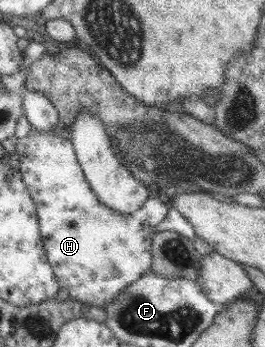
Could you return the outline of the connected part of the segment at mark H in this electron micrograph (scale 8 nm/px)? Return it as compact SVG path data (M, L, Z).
M32 127L27 136L18 139L16 153L21 162L21 179L35 202L43 249L60 289L67 291L69 297L103 308L107 302L127 291L127 287L135 283L143 273L152 270L151 240L156 234L157 225L165 219L169 209L164 198L147 198L135 214L129 215L119 214L103 206L85 180L71 140L59 136L56 131L41 133Z

